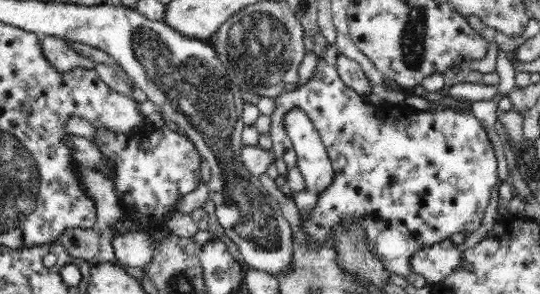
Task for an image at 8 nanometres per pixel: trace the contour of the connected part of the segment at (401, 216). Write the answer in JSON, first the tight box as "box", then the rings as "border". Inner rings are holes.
{"box":[270,56,499,278],"border":[[[323,56],[319,57],[312,78],[292,91],[282,92],[274,98],[274,102],[276,107],[271,113],[270,128],[272,150],[276,159],[283,159],[288,167],[285,179],[289,194],[290,191],[303,191],[305,179],[297,167],[295,149],[284,126],[285,113],[291,109],[305,111],[319,132],[331,160],[333,182],[318,193],[316,205],[310,209],[309,219],[303,219],[309,220],[309,223],[305,223],[305,231],[315,243],[323,243],[331,227],[335,227],[341,219],[359,221],[363,225],[361,233],[365,241],[371,241],[367,249],[381,260],[386,270],[403,275],[404,278],[413,272],[413,267],[410,267],[411,257],[417,251],[447,240],[453,233],[468,235],[479,229],[491,199],[491,191],[499,183],[499,175],[487,132],[471,113],[457,113],[449,109],[437,113],[417,113],[406,104],[391,111],[392,105],[389,103],[373,105],[366,99],[366,95],[359,95],[347,87],[337,67],[327,63]]]}

